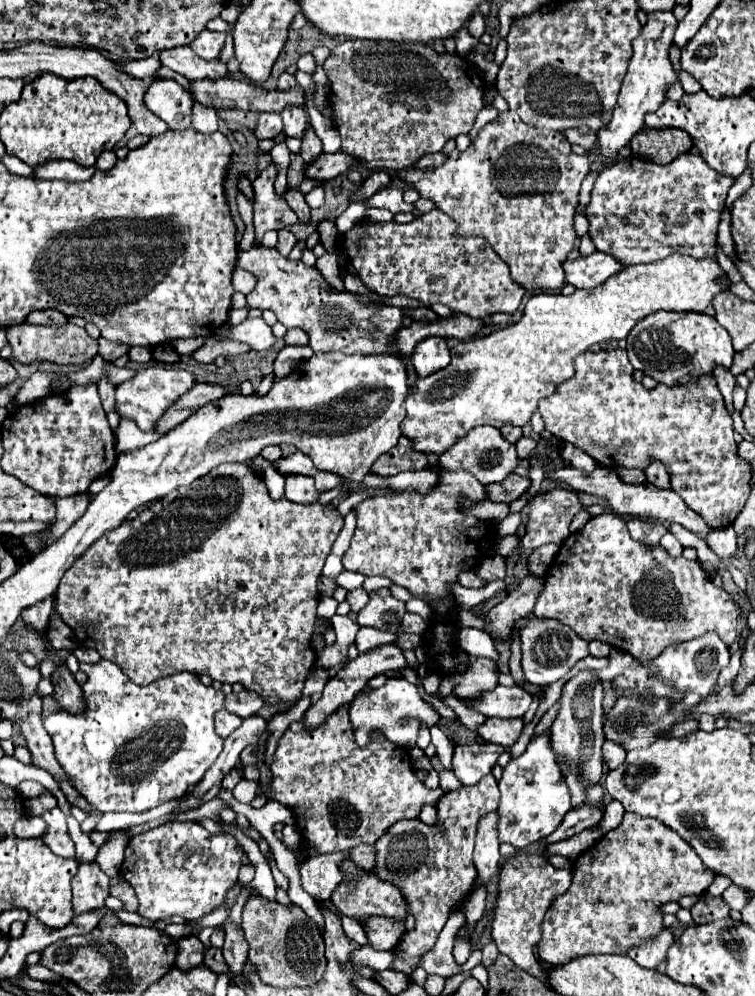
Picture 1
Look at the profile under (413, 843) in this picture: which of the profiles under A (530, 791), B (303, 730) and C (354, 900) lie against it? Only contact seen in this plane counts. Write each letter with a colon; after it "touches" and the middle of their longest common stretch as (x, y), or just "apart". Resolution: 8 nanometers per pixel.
A: touches (499, 796)
B: touches (394, 824)
C: touches (392, 884)

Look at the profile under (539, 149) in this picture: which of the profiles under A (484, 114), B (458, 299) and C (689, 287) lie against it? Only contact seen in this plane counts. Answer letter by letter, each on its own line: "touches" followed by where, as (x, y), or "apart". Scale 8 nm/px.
A: touches (483, 126)
B: touches (487, 242)
C: touches (544, 291)

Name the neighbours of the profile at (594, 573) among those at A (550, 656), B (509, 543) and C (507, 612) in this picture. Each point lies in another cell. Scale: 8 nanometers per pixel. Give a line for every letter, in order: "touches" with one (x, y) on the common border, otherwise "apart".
A: touches (564, 624)
B: apart
C: touches (539, 595)

